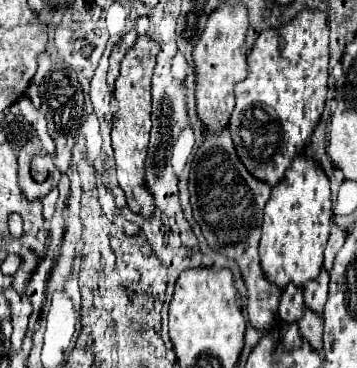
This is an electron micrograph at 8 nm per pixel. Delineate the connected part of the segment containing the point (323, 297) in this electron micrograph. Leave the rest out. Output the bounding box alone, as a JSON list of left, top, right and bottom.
[303,269,329,313]

